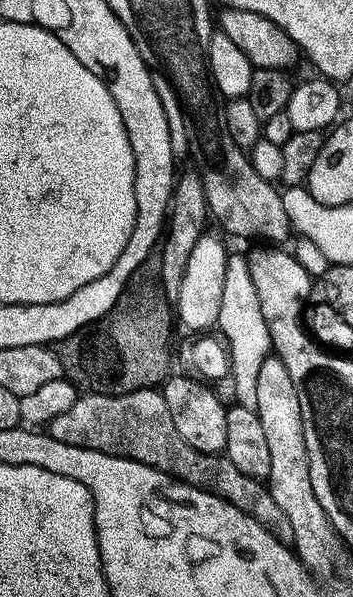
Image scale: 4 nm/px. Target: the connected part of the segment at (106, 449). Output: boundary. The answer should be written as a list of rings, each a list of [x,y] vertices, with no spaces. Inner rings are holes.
[[[160,389],[140,390],[134,394],[85,394],[78,397],[71,412],[49,423],[47,432],[55,440],[63,440],[63,444],[75,444],[75,448],[98,450],[107,456],[150,466],[188,486],[219,496],[255,519],[280,542],[295,543],[295,528],[291,528],[291,520],[287,520],[283,508],[275,504],[275,496],[268,485],[239,472],[228,456],[204,454],[191,448],[191,444],[179,436],[175,420],[171,420],[171,408],[167,408],[167,400]]]

